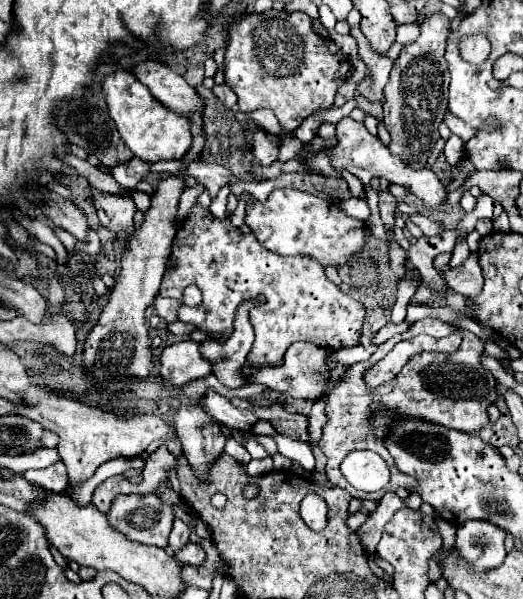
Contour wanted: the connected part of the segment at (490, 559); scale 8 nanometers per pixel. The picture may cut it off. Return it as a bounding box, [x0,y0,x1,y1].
[455,521,505,569]

